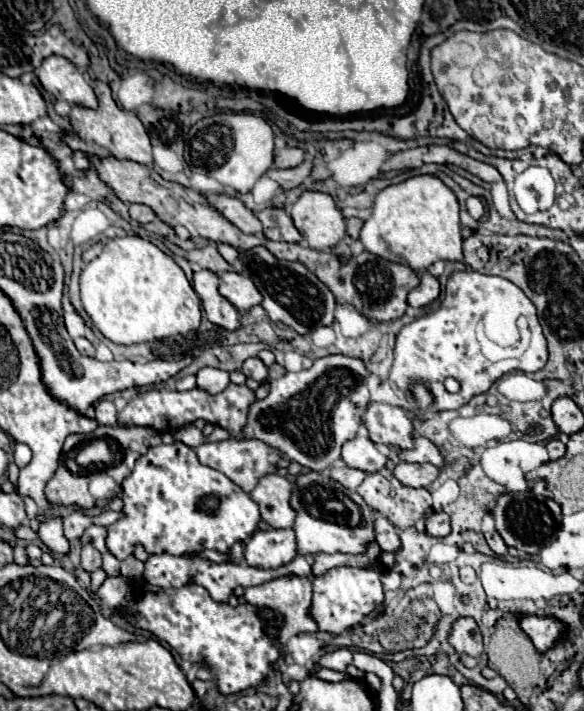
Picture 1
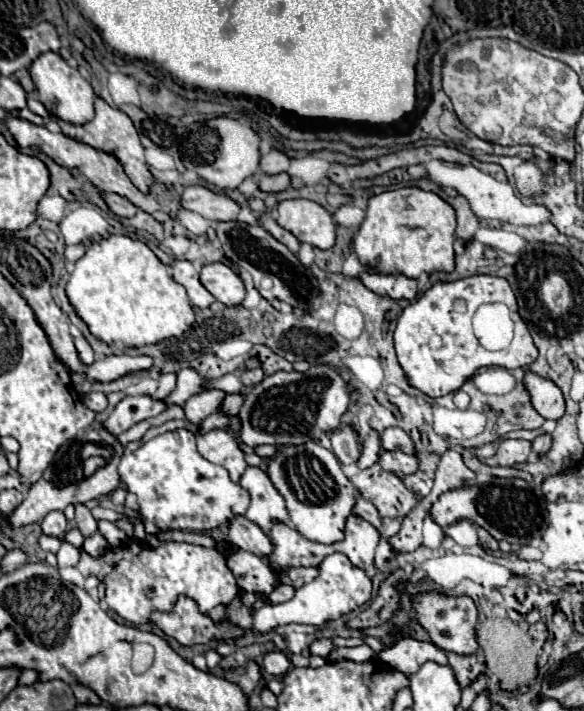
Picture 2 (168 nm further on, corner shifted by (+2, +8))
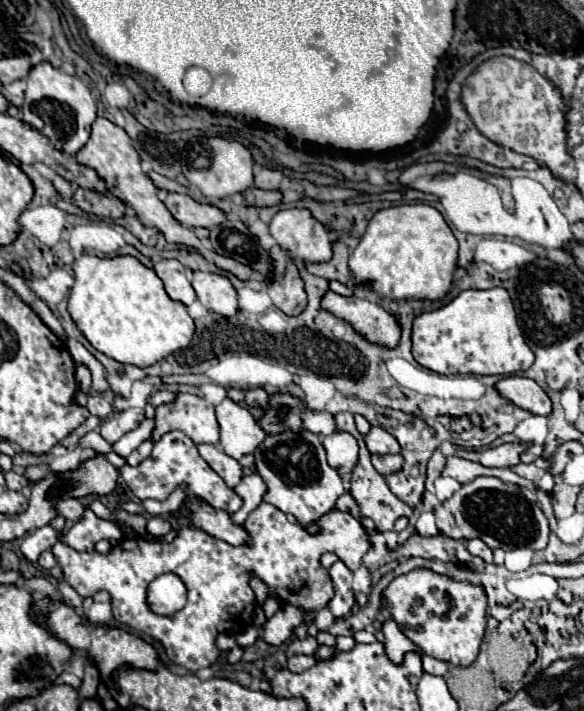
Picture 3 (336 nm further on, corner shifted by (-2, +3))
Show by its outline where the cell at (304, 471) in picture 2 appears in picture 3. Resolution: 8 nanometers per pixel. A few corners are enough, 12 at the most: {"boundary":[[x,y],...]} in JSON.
{"boundary":[[268,435],[254,455],[264,501],[310,535],[344,495],[322,441]]}

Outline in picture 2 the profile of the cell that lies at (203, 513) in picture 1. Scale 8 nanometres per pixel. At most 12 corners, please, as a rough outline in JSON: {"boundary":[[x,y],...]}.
{"boundary":[[186,428],[122,456],[118,474],[160,530],[204,532],[250,494]]}

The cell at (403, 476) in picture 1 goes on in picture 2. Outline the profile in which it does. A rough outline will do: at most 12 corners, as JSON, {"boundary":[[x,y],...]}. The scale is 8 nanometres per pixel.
{"boundary":[[382,452],[378,464],[394,474],[414,474],[416,456]]}

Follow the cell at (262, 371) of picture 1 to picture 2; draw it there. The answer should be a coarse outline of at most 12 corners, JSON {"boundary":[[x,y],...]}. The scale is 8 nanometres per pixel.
{"boundary":[[260,368],[238,370],[244,386],[256,386],[264,378]]}

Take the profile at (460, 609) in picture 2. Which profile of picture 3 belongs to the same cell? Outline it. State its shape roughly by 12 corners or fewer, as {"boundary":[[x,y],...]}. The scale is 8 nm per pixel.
{"boundary":[[428,569],[384,591],[426,655],[472,665],[486,595]]}

